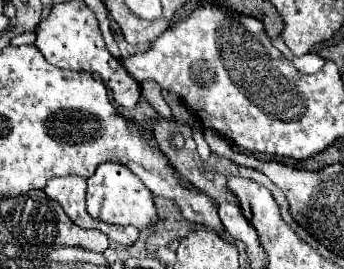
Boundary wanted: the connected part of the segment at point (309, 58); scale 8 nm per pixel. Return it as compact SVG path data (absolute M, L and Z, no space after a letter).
M304 54L304 56L300 56L300 58L294 58L292 62L294 62L294 66L296 66L300 72L304 72L304 74L316 74L316 72L320 72L320 70L324 68L324 64L326 64L328 60L322 58L322 56L318 56L318 54Z

